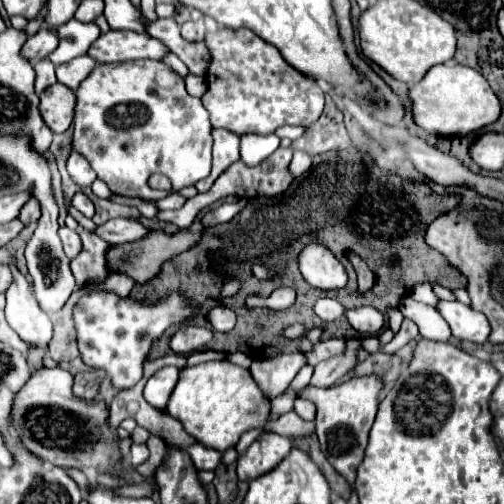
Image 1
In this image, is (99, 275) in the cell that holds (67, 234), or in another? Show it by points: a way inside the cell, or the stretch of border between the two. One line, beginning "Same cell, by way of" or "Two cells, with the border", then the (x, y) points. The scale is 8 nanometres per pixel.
Two cells, with the border (70, 259), (76, 258), (81, 253), (83, 247), (79, 230)

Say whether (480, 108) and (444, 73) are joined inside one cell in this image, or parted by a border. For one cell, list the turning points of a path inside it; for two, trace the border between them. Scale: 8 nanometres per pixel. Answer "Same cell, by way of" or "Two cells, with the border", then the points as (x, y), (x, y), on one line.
Same cell, by way of (459, 99)

